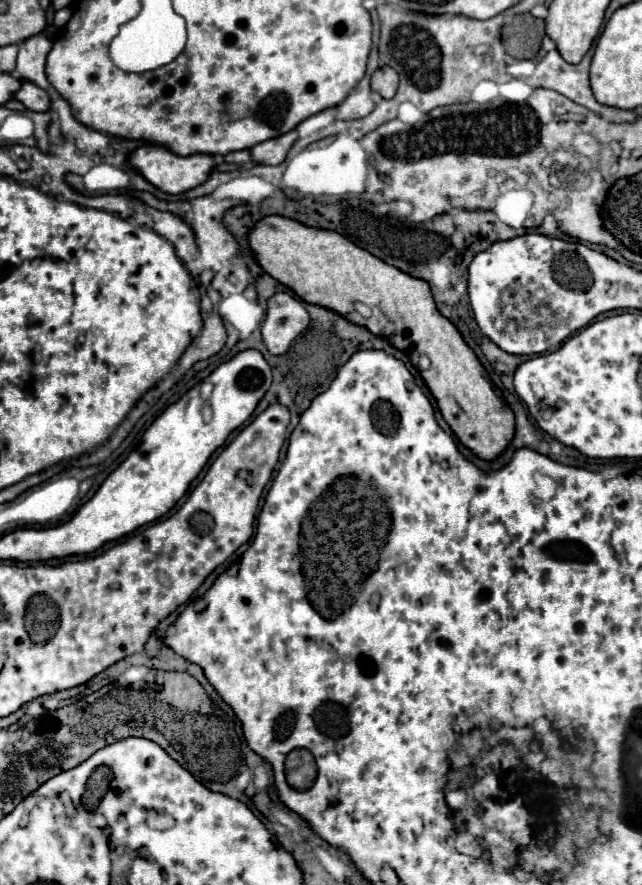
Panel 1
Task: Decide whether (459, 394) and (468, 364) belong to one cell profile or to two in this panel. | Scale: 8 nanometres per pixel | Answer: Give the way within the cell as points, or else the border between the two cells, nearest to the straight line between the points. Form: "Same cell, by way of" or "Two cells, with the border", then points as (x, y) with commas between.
Same cell, by way of (468, 374)

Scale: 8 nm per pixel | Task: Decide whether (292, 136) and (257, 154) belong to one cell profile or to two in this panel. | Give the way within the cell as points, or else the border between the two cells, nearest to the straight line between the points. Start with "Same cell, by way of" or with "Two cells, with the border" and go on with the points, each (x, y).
Same cell, by way of (276, 151)

